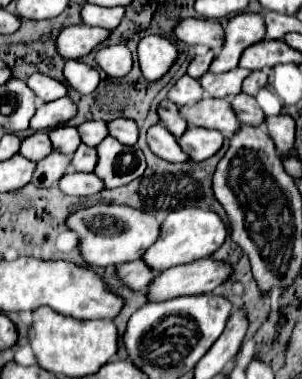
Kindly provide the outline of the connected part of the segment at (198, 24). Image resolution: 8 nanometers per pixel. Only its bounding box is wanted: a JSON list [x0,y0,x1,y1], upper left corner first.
[173,17,223,53]

